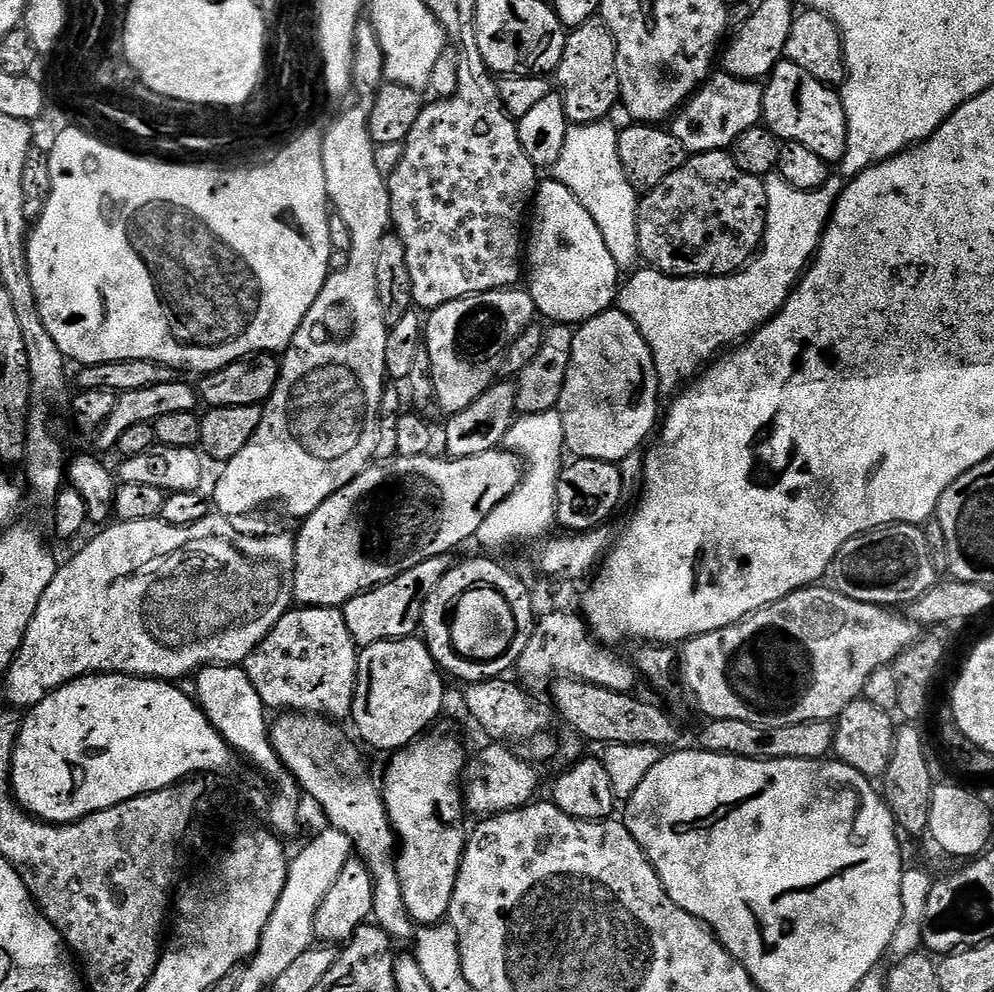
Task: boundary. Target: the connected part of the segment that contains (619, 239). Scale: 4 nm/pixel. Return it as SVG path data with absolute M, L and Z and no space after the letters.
M612 122L572 124L562 146L562 155L551 168L550 176L562 182L562 186L566 186L566 190L570 190L570 194L574 194L574 198L586 206L586 214L590 214L590 218L594 218L594 226L602 230L606 250L610 250L610 258L614 258L616 265L622 270L631 269L631 264L641 259L636 233L640 201L636 188L630 186L618 158L617 125L612 125Z

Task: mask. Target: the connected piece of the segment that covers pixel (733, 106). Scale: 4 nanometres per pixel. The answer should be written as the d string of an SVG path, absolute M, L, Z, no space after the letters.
M720 70L709 75L699 92L676 113L670 130L690 154L731 149L742 130L757 127L764 118L764 90L755 80L739 80Z

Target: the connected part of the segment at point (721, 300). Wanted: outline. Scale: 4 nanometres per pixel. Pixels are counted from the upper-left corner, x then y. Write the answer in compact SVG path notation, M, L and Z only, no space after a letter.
M778 174L767 177L764 180L768 203L764 242L760 245L760 251L739 272L732 272L729 276L670 276L657 268L644 266L641 267L641 272L633 271L633 276L621 283L618 293L619 311L624 312L630 322L634 322L646 346L650 346L661 393L679 393L701 369L711 365L721 353L747 340L756 329L780 313L782 306L796 289L800 277L808 271L809 263L815 260L816 251L820 249L820 239L824 237L824 227L828 225L832 207L845 183L843 175L832 174L818 190L798 190Z

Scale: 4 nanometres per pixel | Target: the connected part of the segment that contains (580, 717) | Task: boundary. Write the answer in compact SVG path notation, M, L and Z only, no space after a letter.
M557 676L551 681L553 709L572 727L571 731L581 741L593 740L599 746L609 744L649 744L663 749L664 744L676 740L676 724L668 712L663 712L656 704L648 700L635 700L635 695L627 692L606 690L597 684L585 680L576 680L572 676Z

